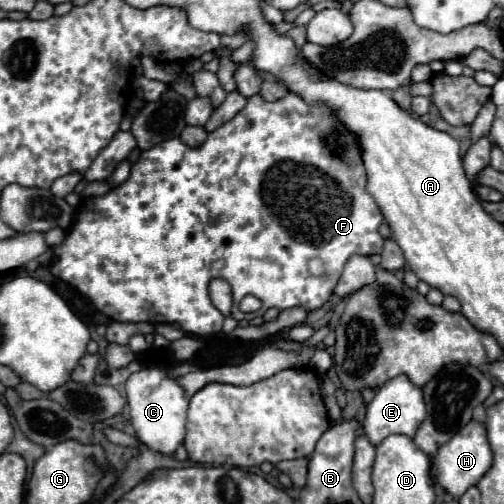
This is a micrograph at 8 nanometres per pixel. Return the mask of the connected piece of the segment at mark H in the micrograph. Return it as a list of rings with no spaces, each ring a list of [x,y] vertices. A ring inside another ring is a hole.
[[[471,421],[459,433],[455,433],[455,437],[451,441],[447,441],[439,447],[439,453],[435,453],[435,457],[433,457],[433,477],[435,477],[435,483],[445,493],[459,499],[471,485],[477,485],[477,481],[489,471],[491,461],[493,461],[493,453],[487,443],[485,427],[481,423]]]

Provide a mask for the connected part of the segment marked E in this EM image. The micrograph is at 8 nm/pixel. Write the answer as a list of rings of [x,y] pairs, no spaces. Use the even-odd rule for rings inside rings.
[[[399,375],[399,377],[387,381],[383,387],[377,389],[373,401],[367,405],[363,431],[365,431],[365,437],[371,441],[371,445],[377,447],[385,437],[395,435],[395,433],[413,437],[423,419],[425,419],[423,391],[419,387],[415,387],[405,375]]]

